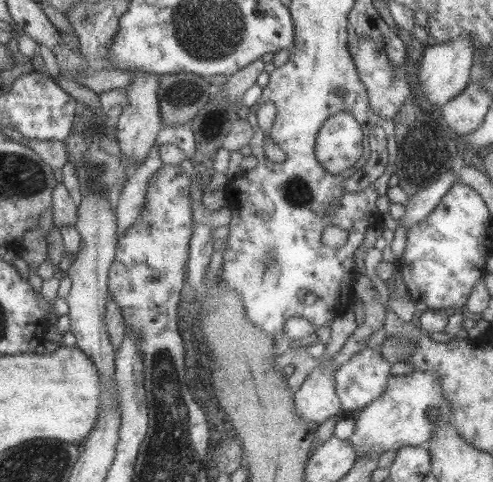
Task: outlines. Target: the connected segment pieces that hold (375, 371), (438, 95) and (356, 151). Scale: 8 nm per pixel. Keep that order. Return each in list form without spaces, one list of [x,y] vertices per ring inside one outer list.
[[[365,346],[335,370],[335,393],[342,411],[363,409],[375,400],[390,379],[390,362]]]
[[[457,36],[445,43],[432,43],[423,50],[417,77],[417,89],[422,92],[430,104],[441,108],[447,101],[455,98],[470,82],[470,71],[473,63],[473,49],[469,37]]]
[[[347,112],[331,114],[315,134],[313,153],[317,163],[331,174],[352,167],[362,155],[361,125]]]

